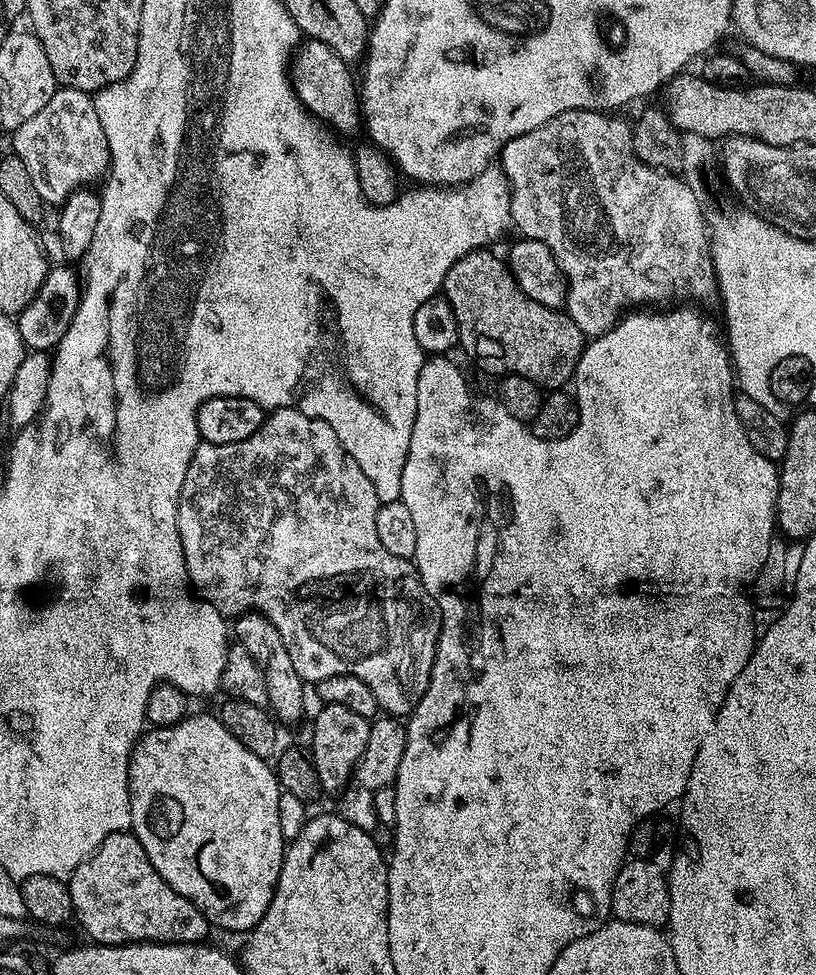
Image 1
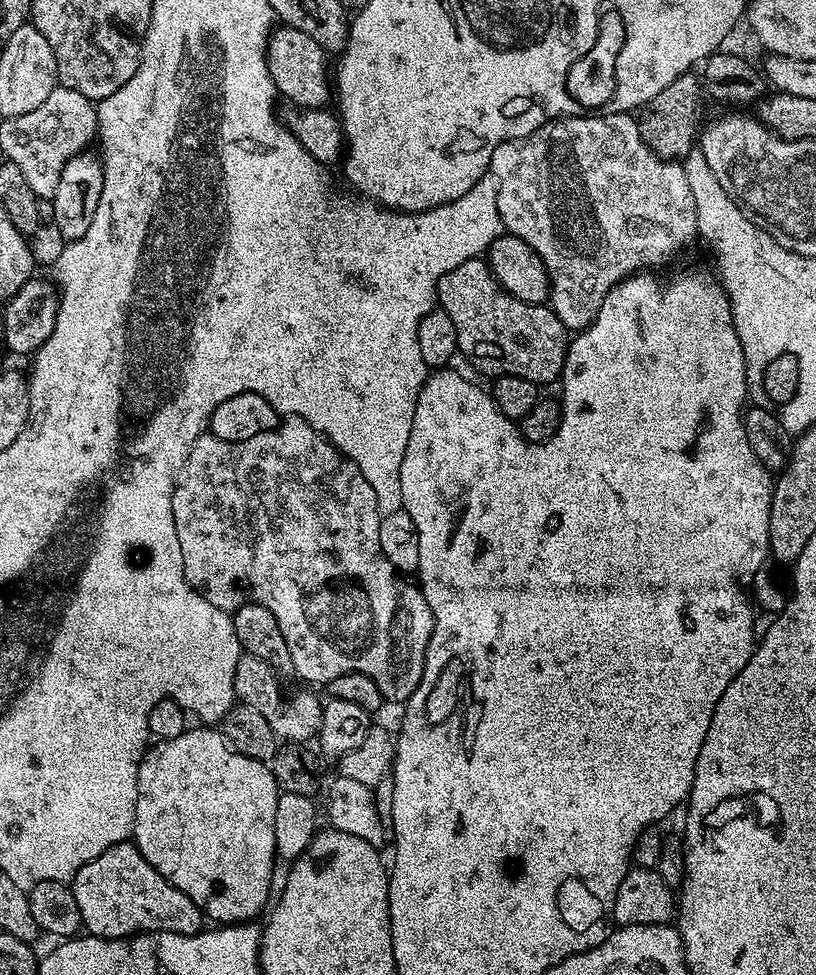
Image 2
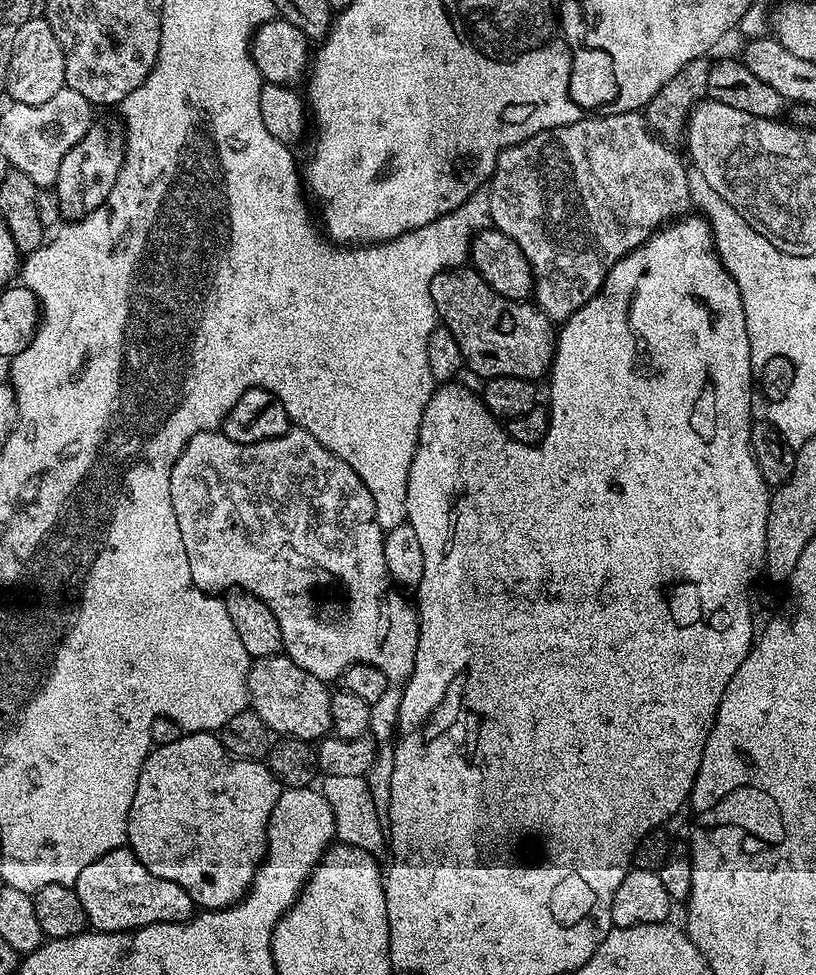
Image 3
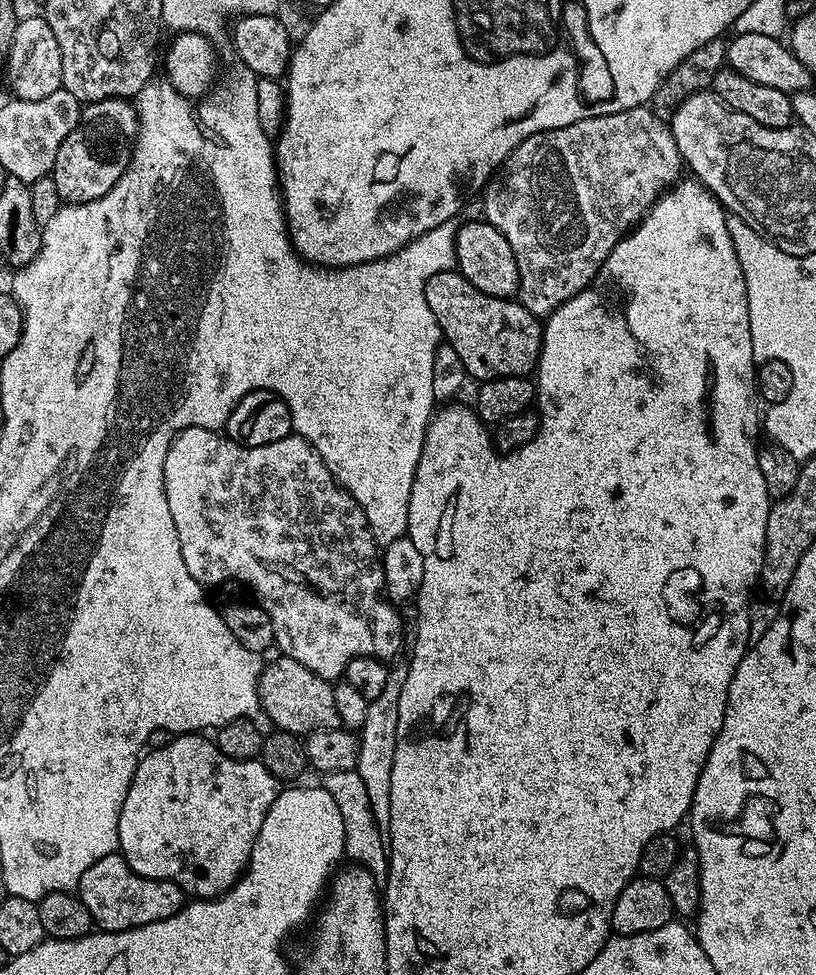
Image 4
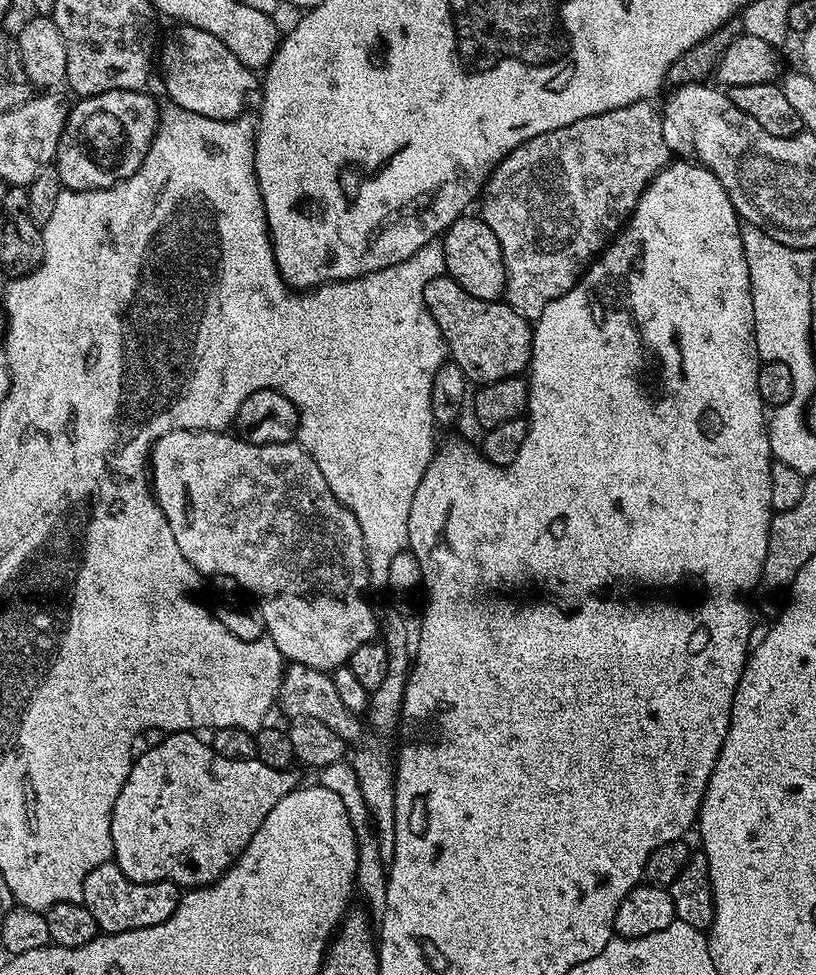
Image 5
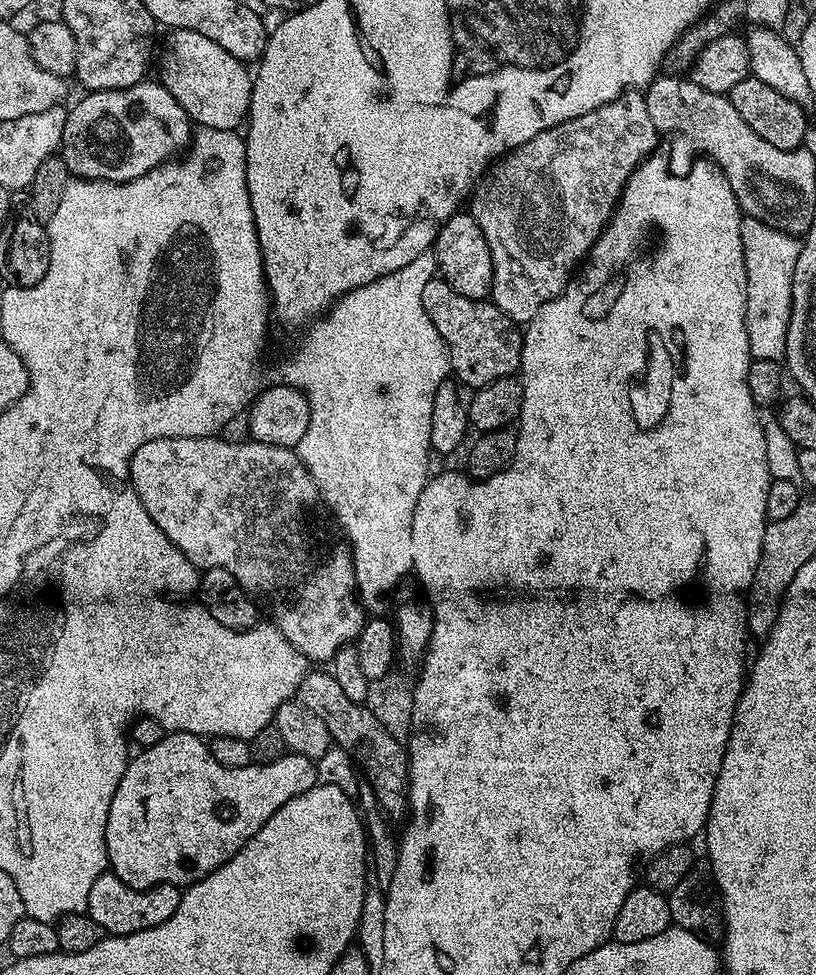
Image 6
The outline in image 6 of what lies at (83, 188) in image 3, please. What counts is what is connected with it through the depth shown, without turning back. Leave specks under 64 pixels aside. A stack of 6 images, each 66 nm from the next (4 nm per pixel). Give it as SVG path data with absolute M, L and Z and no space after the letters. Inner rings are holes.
M142 79L126 89L89 91L76 105L68 108L58 155L73 177L82 180L113 180L116 184L121 184L145 176L158 165L179 157L187 149L194 135L192 120L186 110L175 101L173 94L161 83L152 80Z

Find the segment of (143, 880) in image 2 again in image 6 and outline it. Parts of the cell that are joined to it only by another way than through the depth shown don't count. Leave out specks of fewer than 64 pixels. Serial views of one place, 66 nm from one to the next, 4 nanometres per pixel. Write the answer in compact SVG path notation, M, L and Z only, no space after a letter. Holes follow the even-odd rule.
M105 870L94 886L90 886L87 915L110 936L125 936L166 922L178 910L181 889L175 884L159 884L153 888L126 886L111 870Z

